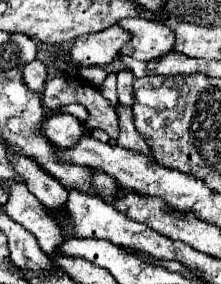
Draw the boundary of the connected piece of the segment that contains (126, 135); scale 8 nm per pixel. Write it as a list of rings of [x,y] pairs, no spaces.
[[[118,107],[118,117],[120,117],[120,137],[118,137],[118,145],[136,153],[144,153],[148,157],[152,157],[150,147],[144,143],[142,135],[136,131],[134,121],[132,121],[132,111],[126,107]]]

